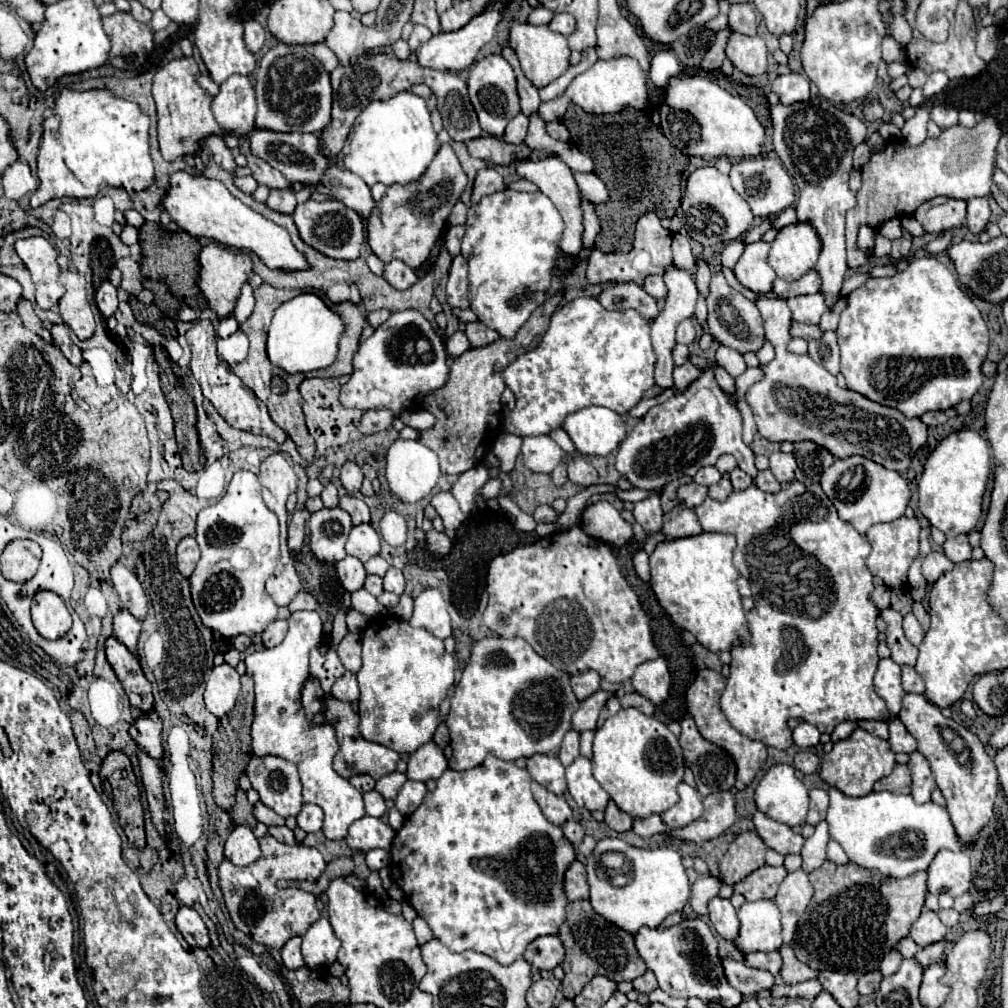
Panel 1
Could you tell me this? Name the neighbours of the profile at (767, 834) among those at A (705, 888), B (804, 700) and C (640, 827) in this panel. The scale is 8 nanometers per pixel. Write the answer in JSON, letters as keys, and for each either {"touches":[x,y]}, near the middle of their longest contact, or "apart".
{"A":"apart","B":"apart","C":"apart"}

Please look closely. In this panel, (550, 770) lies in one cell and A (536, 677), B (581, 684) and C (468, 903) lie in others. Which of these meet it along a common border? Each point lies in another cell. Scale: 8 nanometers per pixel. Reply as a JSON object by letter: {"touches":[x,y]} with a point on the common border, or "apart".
{"A":{"touches":[542,753]},"B":"apart","C":{"touches":[529,774]}}

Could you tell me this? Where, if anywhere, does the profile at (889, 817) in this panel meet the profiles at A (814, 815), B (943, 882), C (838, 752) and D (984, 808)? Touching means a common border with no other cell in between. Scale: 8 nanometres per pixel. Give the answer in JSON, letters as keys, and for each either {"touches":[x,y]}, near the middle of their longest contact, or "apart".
{"A":{"touches":[828,803]},"B":{"touches":[945,849]},"C":{"touches":[848,795]},"D":{"touches":[955,828]}}

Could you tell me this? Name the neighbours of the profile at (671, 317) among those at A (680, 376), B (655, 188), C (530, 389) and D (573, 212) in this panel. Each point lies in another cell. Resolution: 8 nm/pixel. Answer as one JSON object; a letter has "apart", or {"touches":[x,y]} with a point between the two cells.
{"A":{"touches":[672,377]},"B":"apart","C":{"touches":[653,352]},"D":"apart"}

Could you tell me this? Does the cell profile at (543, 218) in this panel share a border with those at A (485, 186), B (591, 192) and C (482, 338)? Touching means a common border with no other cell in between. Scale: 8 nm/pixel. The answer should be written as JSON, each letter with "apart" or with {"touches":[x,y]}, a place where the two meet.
{"A":{"touches":[488,195]},"B":"apart","C":{"touches":[490,327]}}

